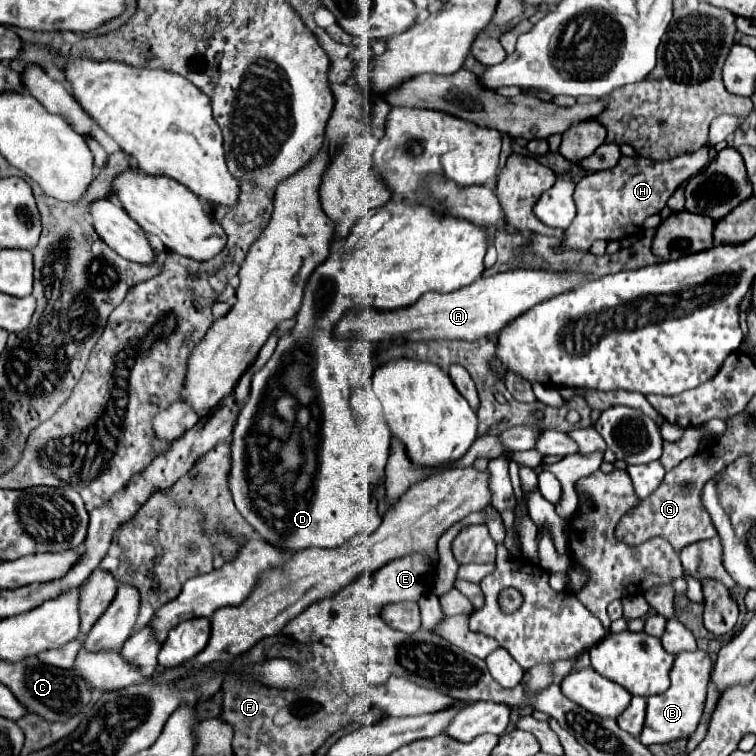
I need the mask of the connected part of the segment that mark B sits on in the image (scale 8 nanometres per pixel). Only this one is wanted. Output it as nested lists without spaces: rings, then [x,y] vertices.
[[[695,651],[695,653],[679,653],[675,655],[673,667],[669,671],[671,677],[671,687],[655,697],[647,699],[647,715],[645,715],[645,725],[639,735],[639,741],[643,745],[661,745],[661,743],[671,743],[677,739],[687,739],[699,725],[699,717],[703,713],[703,701],[707,695],[707,681],[711,677],[713,663],[705,651]]]

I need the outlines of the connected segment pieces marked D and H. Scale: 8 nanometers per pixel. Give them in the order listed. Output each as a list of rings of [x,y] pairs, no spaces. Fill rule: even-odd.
[[[393,197],[387,205],[385,205],[385,209],[391,213],[391,219],[369,239],[369,241],[365,241],[365,243],[361,243],[359,241],[359,237],[349,237],[349,239],[345,239],[343,243],[341,243],[341,247],[337,249],[337,251],[333,251],[331,255],[329,255],[329,259],[325,261],[325,263],[321,263],[313,273],[311,273],[311,277],[307,279],[307,285],[305,285],[305,293],[303,293],[303,303],[301,303],[301,309],[297,311],[297,315],[295,315],[295,327],[283,337],[283,339],[279,339],[279,343],[277,343],[277,349],[275,349],[275,353],[271,355],[271,359],[253,375],[253,379],[251,379],[251,393],[249,393],[249,397],[247,397],[247,401],[245,401],[245,405],[243,405],[243,409],[241,409],[241,413],[239,413],[239,417],[237,417],[237,423],[235,423],[235,429],[233,429],[233,435],[231,435],[231,471],[229,471],[229,489],[231,489],[231,493],[233,493],[233,501],[235,501],[235,507],[239,509],[239,513],[243,515],[243,519],[255,529],[255,533],[257,535],[261,535],[261,539],[263,541],[267,541],[269,545],[275,545],[275,547],[279,547],[279,549],[283,549],[283,551],[289,551],[289,553],[295,553],[295,551],[299,551],[299,549],[307,549],[307,547],[339,547],[339,545],[343,545],[343,543],[347,543],[349,539],[353,539],[353,537],[357,537],[357,535],[369,535],[369,533],[373,533],[379,525],[381,525],[381,515],[377,513],[377,499],[371,495],[371,489],[375,487],[375,485],[381,485],[381,483],[385,483],[385,465],[387,465],[387,457],[389,457],[389,450],[391,447],[391,438],[392,435],[390,430],[387,429],[387,424],[382,415],[382,407],[379,399],[375,397],[375,392],[373,391],[373,373],[374,371],[370,371],[370,361],[373,359],[373,355],[377,355],[379,351],[383,351],[383,349],[387,349],[389,345],[403,345],[405,341],[383,341],[383,343],[373,343],[373,341],[367,341],[367,339],[335,339],[333,337],[333,329],[335,329],[335,325],[343,319],[343,315],[345,313],[349,313],[349,311],[353,311],[353,309],[359,309],[359,307],[373,307],[373,309],[379,309],[379,311],[395,311],[395,309],[401,309],[401,307],[409,307],[409,305],[413,305],[423,293],[427,293],[427,291],[437,291],[437,293],[451,293],[451,291],[457,291],[457,289],[461,289],[461,287],[465,287],[465,285],[471,285],[475,279],[479,279],[481,277],[481,273],[485,271],[485,267],[483,267],[483,257],[485,257],[485,251],[487,251],[487,235],[485,235],[485,229],[483,227],[477,227],[477,225],[471,225],[471,221],[463,221],[463,219],[457,219],[457,217],[437,217],[429,207],[425,207],[425,205],[409,205],[409,203],[403,203],[399,197]],[[391,263],[397,263],[397,269],[391,269]]]
[[[701,147],[691,153],[677,155],[673,159],[647,159],[647,157],[621,157],[613,169],[591,173],[583,177],[575,187],[575,201],[577,201],[577,217],[565,229],[565,239],[561,241],[563,251],[589,251],[589,247],[597,239],[605,241],[619,241],[631,235],[641,233],[643,221],[655,213],[659,213],[671,193],[685,183],[687,179],[695,177],[707,165],[707,147]]]

